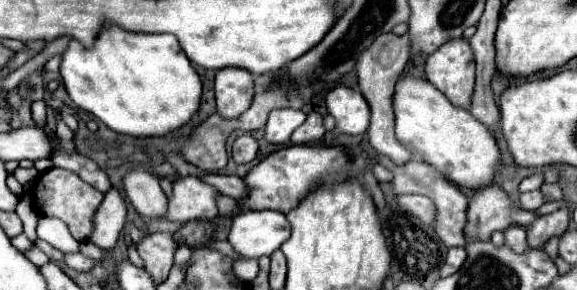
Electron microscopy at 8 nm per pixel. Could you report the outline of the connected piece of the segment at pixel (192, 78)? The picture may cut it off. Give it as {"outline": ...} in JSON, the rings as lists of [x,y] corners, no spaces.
{"outline":[[[107,25],[91,49],[69,41],[61,61],[63,85],[77,107],[131,137],[163,137],[183,127],[201,105],[201,77],[175,37],[145,37]]]}

